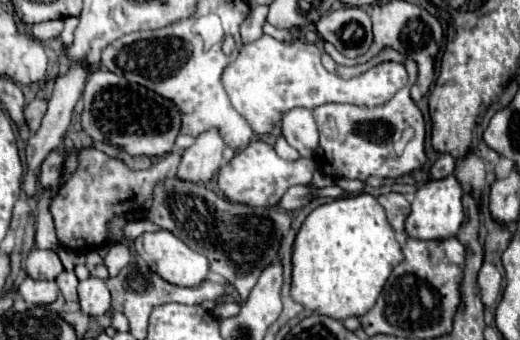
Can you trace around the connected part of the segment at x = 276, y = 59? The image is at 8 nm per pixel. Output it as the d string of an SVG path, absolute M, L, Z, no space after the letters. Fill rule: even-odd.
M292 27L290 31L296 37L290 43L278 41L270 35L262 35L258 41L246 43L238 59L222 73L222 85L230 97L232 107L250 123L252 131L258 135L272 133L282 115L294 107L314 109L324 103L378 107L390 101L390 97L394 97L394 93L408 83L404 63L396 61L382 61L358 77L342 79L324 69L320 63L320 51L314 43L306 43L298 37L300 27Z

